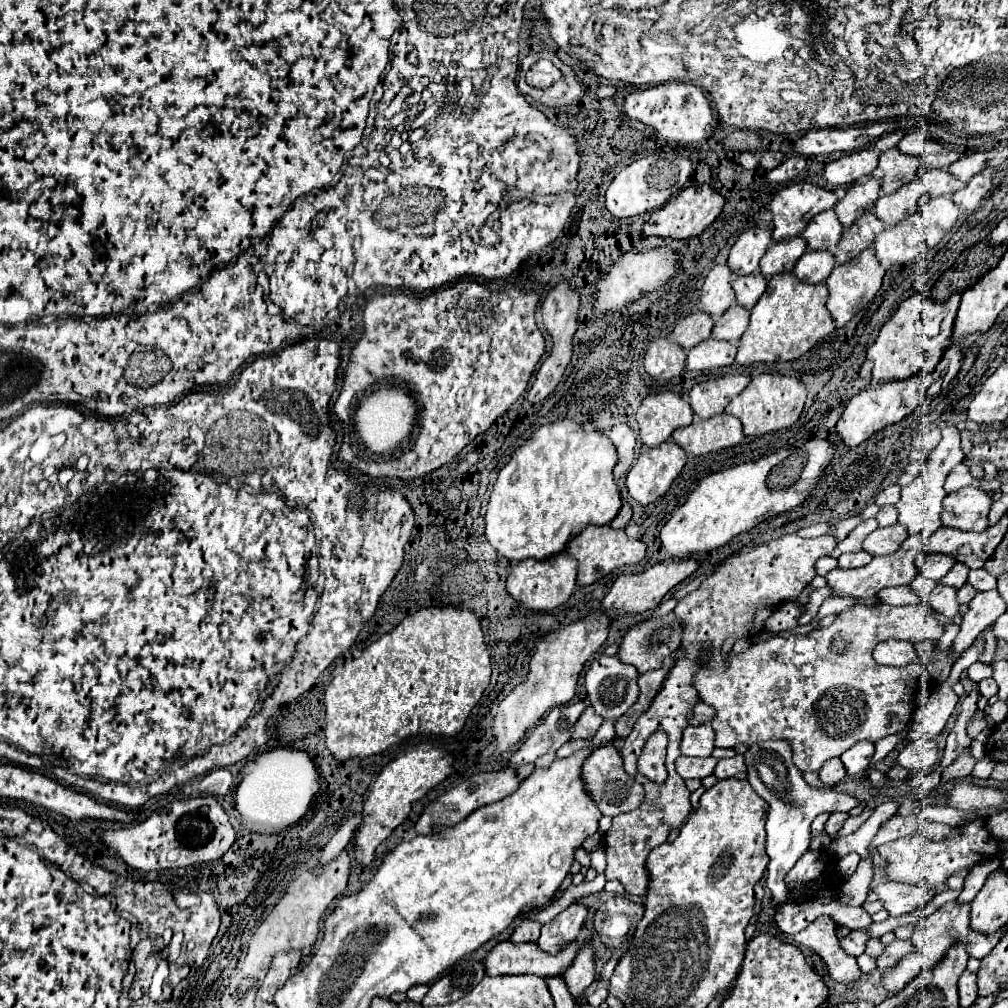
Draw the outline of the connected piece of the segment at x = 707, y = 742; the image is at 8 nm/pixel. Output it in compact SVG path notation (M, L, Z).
M709 724L687 726L683 730L683 740L681 740L683 756L711 756L713 748L715 748L713 728Z

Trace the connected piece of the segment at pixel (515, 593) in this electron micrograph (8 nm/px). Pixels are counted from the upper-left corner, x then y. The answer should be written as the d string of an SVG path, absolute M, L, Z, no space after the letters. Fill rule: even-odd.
M559 552L547 560L521 560L511 564L511 572L507 578L507 592L525 608L537 612L549 612L563 606L575 592L577 580L577 560L571 554Z

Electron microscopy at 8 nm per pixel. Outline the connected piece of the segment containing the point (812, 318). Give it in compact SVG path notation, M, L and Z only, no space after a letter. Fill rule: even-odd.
M785 272L769 280L767 290L751 310L751 322L739 340L737 362L775 362L795 360L809 352L823 336L835 330L835 320L827 310L827 286L801 282L795 274Z

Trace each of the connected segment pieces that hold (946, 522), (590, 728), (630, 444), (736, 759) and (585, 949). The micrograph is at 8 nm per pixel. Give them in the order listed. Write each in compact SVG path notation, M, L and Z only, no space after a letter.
M963 488L951 492L943 500L941 524L947 528L981 532L987 528L987 514L993 500L979 488Z
M587 706L585 712L581 714L581 718L577 720L571 738L573 738L573 740L577 740L577 738L589 740L589 738L593 738L593 736L597 734L597 730L599 730L601 724L603 724L603 718L601 718L599 714L595 714L595 710L593 710L591 706Z
M617 424L611 428L609 432L609 440L615 444L617 448L617 454L619 454L619 462L615 466L615 478L621 478L633 464L633 458L635 458L635 434L633 430L627 426L627 424Z
M733 756L733 758L723 758L719 760L719 764L715 766L715 776L719 780L723 778L737 778L737 776L745 776L747 774L747 768L745 768L745 762L743 762L743 756Z
M591 942L583 944L577 958L573 960L573 964L569 966L569 970L565 970L563 974L569 992L573 994L573 998L577 1000L577 1004L581 1004L583 998L583 990L595 980L595 968L593 968L593 946Z

